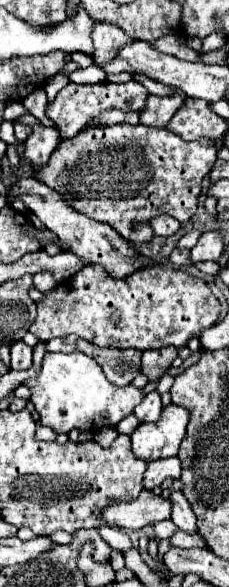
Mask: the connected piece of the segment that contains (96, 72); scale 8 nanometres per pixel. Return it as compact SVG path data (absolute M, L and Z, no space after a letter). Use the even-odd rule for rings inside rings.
M93 64L93 66L79 68L75 72L71 72L69 80L75 84L96 84L106 81L106 73L101 67Z

